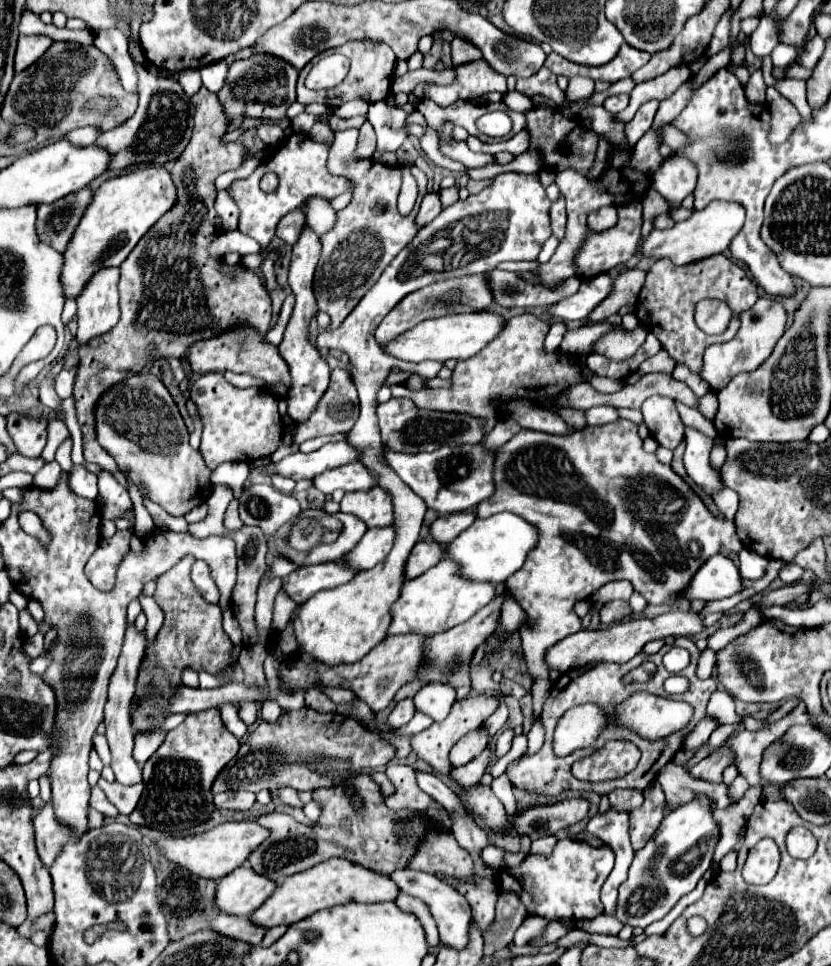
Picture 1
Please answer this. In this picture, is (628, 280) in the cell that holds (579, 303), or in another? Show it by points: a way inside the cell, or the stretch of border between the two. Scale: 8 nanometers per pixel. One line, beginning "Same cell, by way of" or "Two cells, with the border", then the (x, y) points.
Two cells, with the border (587, 320), (591, 311), (594, 311), (595, 307), (602, 303), (603, 299), (607, 298), (607, 295), (611, 294), (614, 278)

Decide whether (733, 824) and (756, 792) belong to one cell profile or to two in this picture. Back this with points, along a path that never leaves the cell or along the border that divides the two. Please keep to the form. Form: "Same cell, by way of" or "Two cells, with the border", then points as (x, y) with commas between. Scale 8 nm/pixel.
Same cell, by way of (735, 820)

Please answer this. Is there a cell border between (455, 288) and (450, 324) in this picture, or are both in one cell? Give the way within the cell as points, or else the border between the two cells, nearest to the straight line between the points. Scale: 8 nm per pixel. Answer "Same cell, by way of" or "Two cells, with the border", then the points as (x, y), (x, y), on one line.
Two cells, with the border (397, 336), (432, 318), (444, 317), (450, 313), (461, 314), (462, 312), (472, 313), (489, 310)

